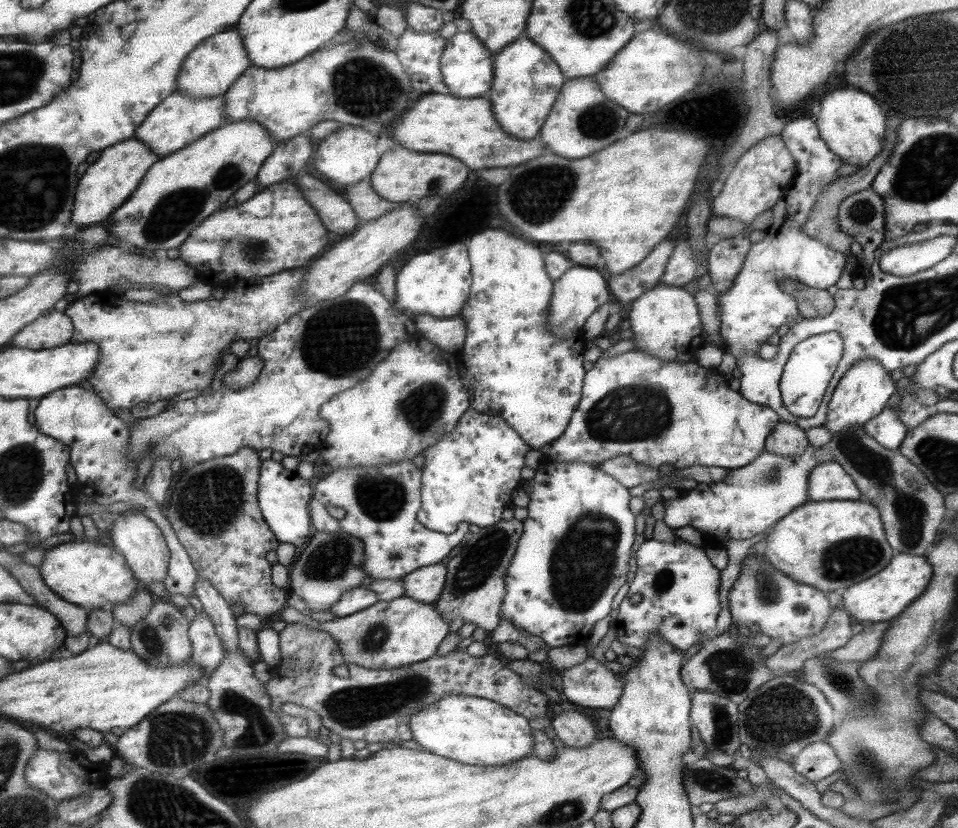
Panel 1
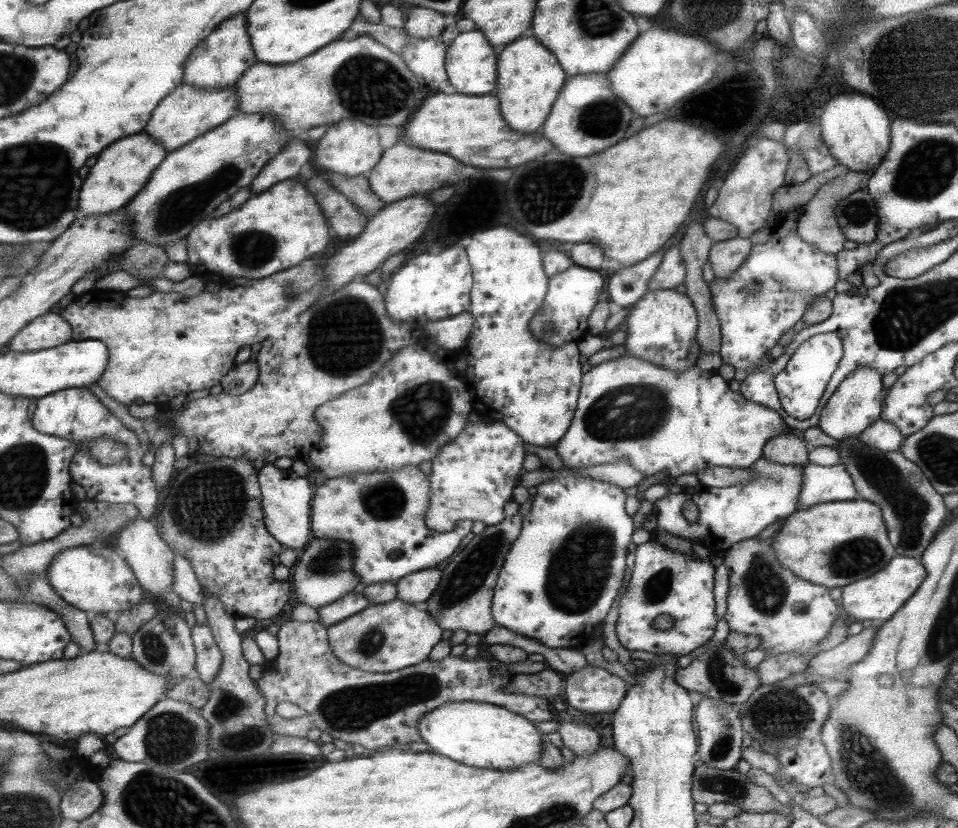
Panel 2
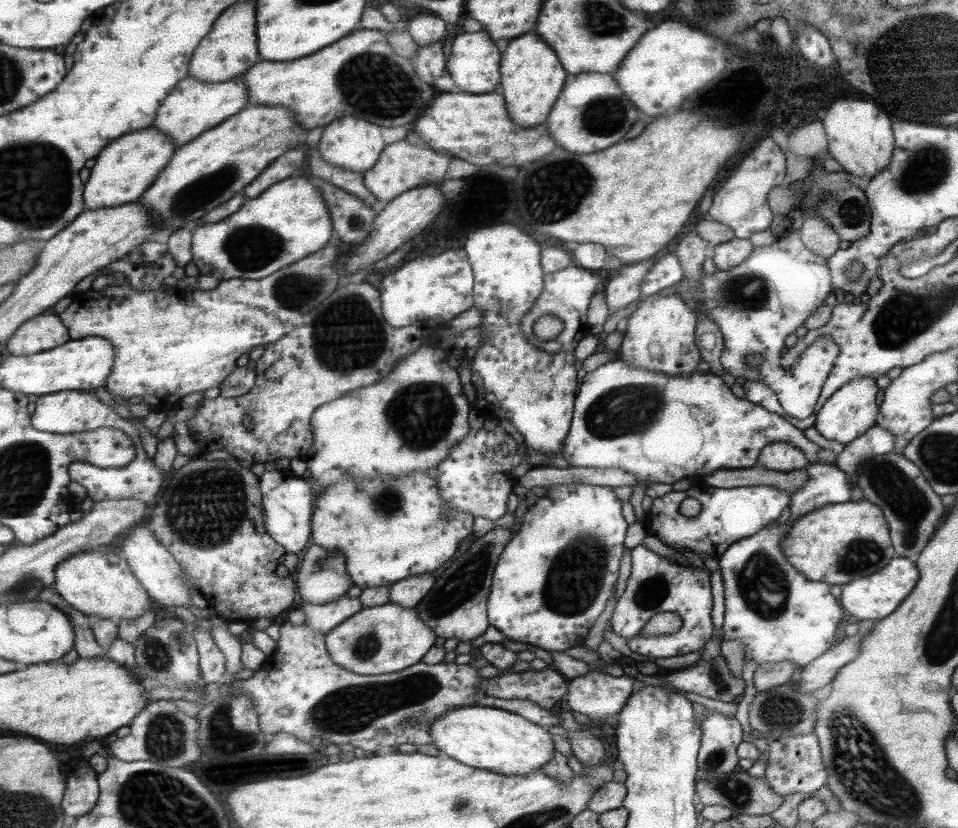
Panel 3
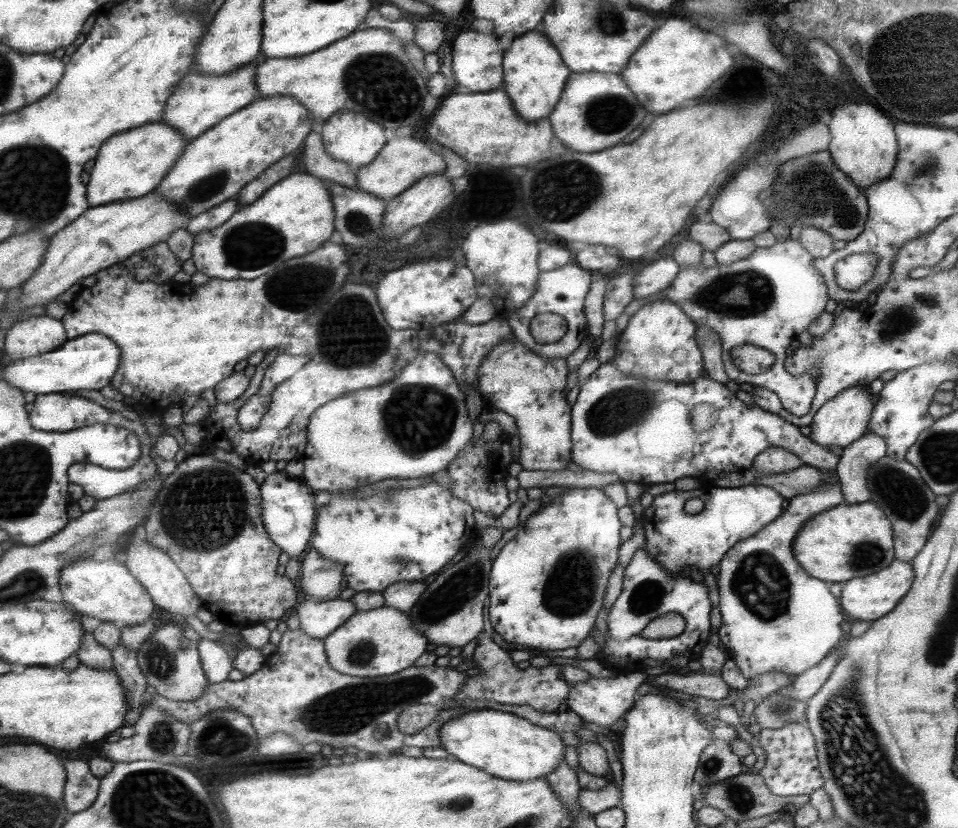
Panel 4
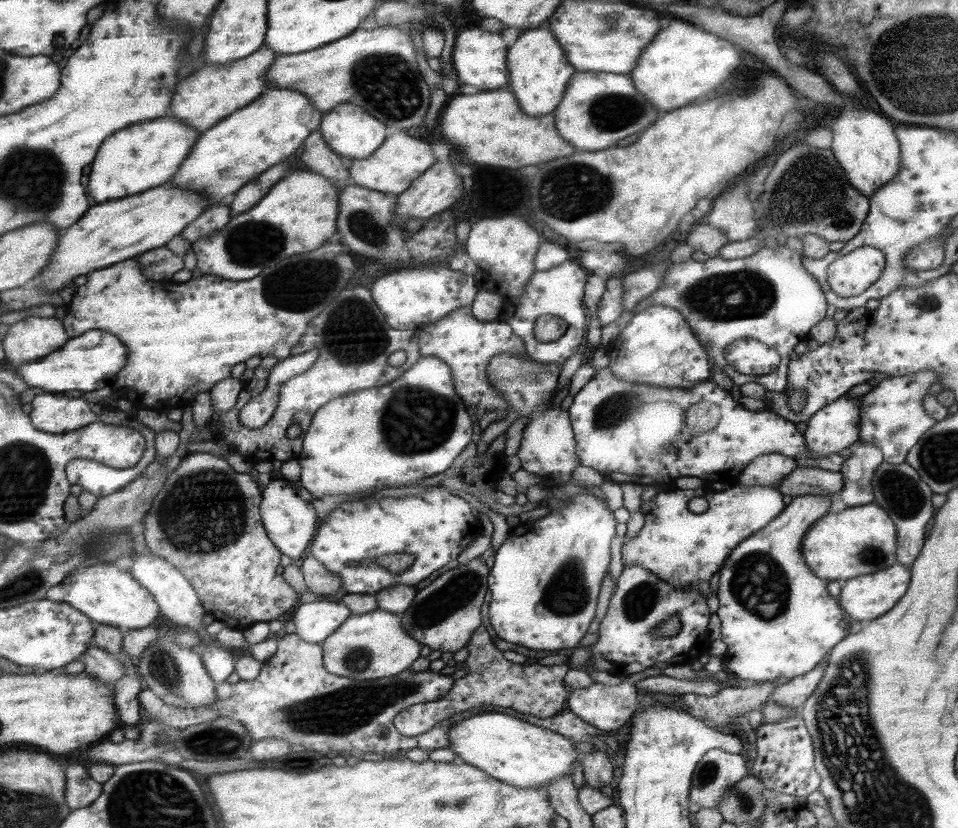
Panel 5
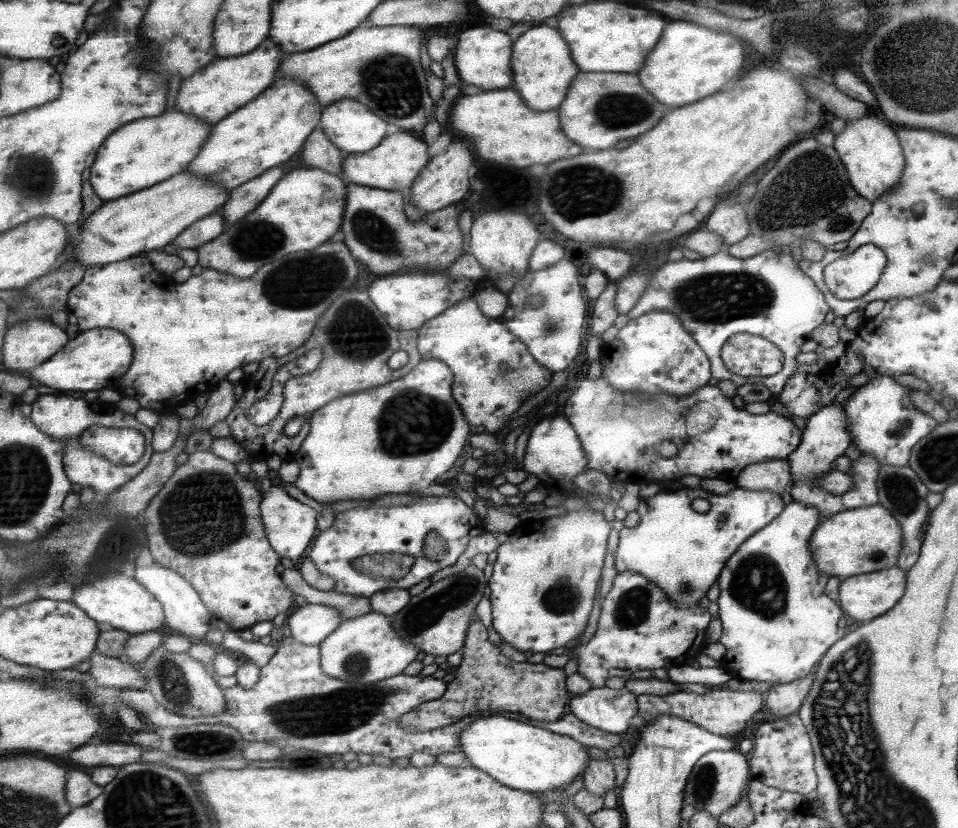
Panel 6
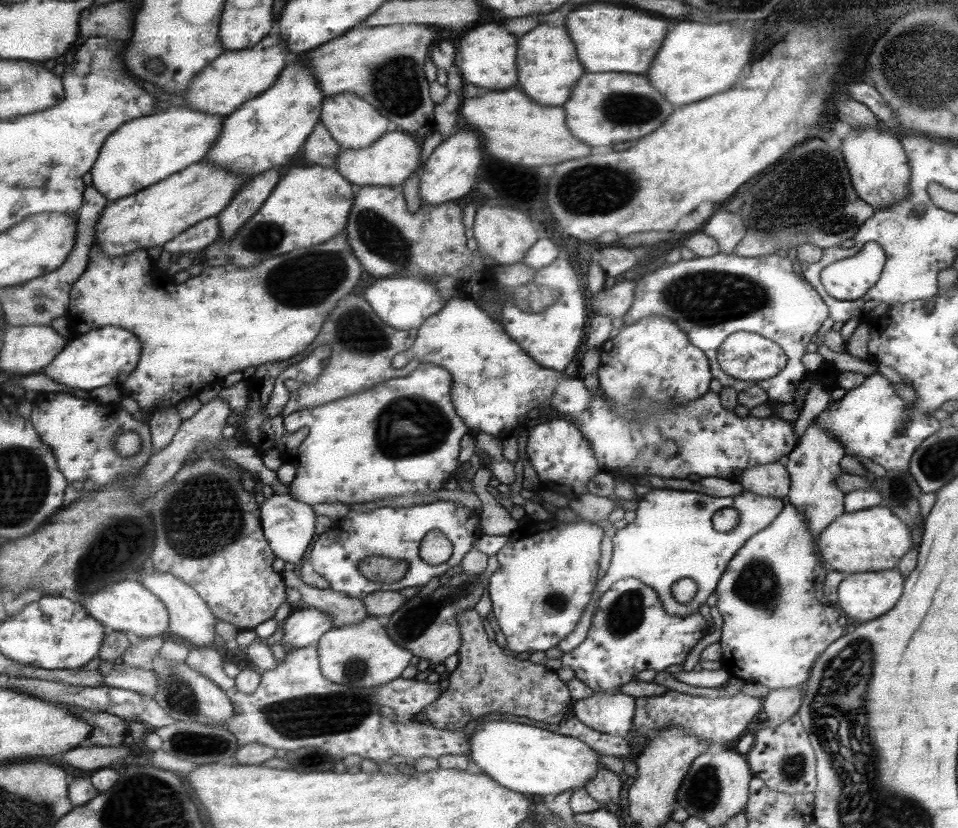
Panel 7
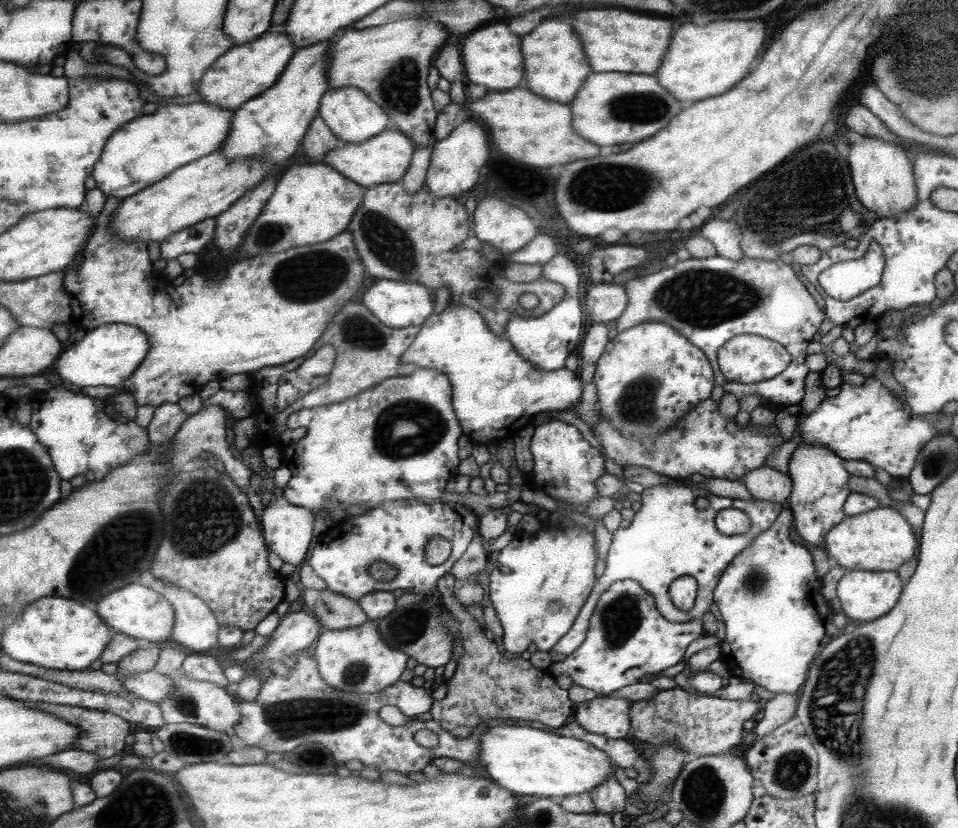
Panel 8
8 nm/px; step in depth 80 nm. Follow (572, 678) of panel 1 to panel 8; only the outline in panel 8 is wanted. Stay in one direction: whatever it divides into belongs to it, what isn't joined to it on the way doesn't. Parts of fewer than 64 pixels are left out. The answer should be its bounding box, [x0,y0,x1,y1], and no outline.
[575,696,629,739]

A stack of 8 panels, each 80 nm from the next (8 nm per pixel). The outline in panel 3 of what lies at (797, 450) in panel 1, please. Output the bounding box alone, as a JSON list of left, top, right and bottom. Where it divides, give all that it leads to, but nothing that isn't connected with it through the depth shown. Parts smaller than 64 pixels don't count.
[757,442,809,472]

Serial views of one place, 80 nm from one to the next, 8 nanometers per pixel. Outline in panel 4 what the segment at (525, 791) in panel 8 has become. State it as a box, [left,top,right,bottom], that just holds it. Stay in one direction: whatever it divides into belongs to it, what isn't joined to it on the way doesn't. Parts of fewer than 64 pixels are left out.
[438,710,565,781]

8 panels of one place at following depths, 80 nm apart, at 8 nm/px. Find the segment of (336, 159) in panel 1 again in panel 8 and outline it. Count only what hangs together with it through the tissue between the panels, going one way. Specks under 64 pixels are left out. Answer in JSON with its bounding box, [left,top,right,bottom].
[318,87,387,143]

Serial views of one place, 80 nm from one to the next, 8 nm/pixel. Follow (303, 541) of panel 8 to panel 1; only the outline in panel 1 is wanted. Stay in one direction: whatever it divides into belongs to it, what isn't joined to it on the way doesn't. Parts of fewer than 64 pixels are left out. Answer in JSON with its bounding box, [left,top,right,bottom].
[258,457,311,546]

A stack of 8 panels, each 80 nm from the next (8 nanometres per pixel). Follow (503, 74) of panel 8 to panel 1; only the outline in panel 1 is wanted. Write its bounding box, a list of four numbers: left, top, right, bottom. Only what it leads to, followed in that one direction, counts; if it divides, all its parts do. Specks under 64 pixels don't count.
[440,30,494,100]

